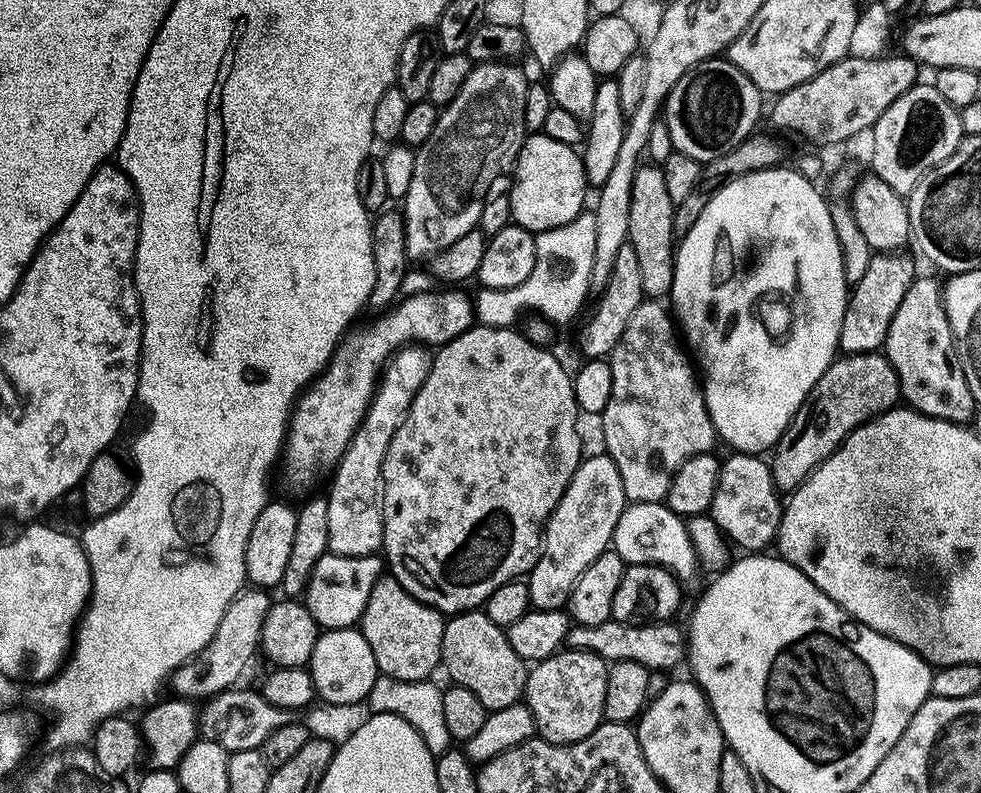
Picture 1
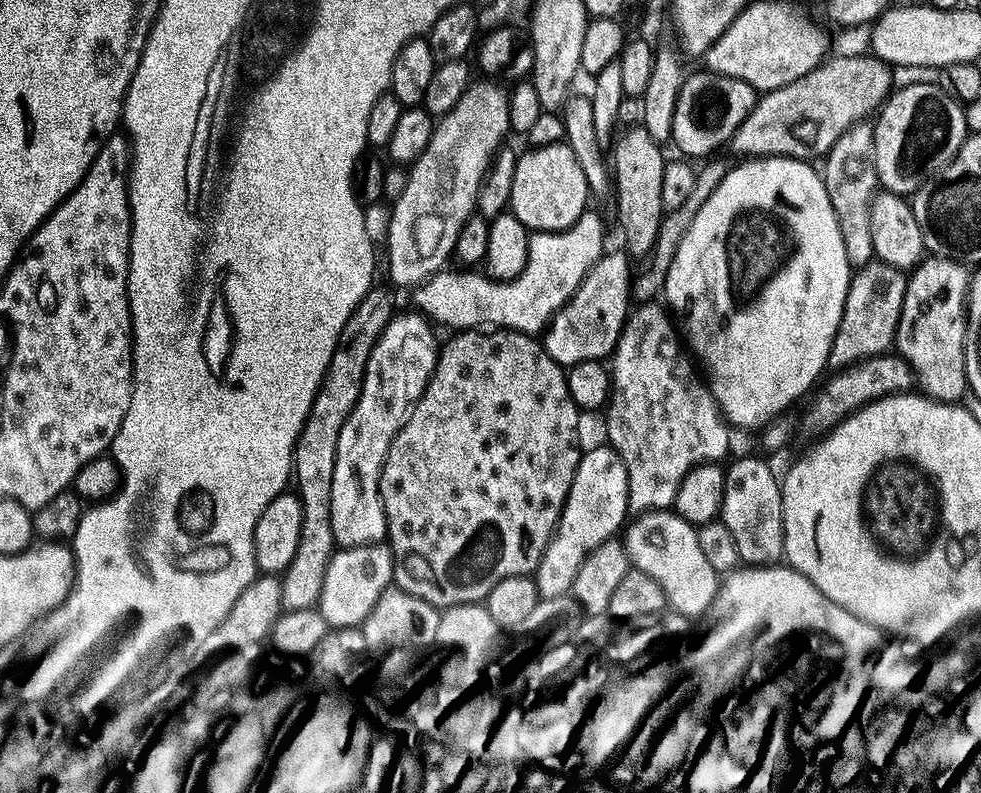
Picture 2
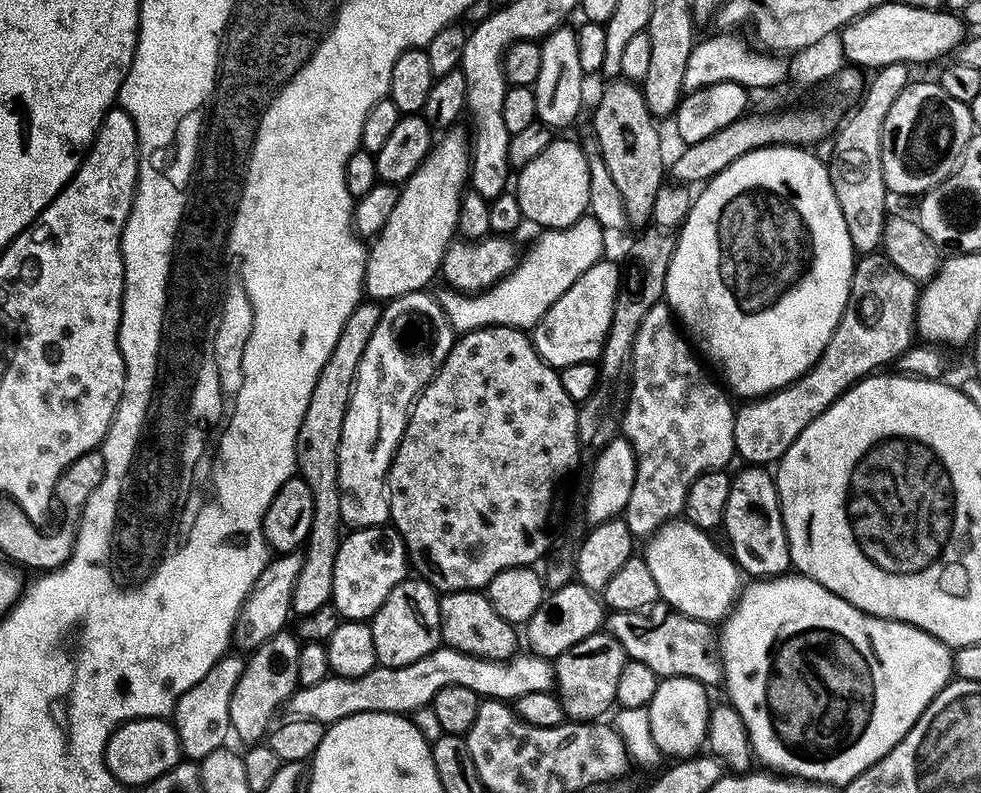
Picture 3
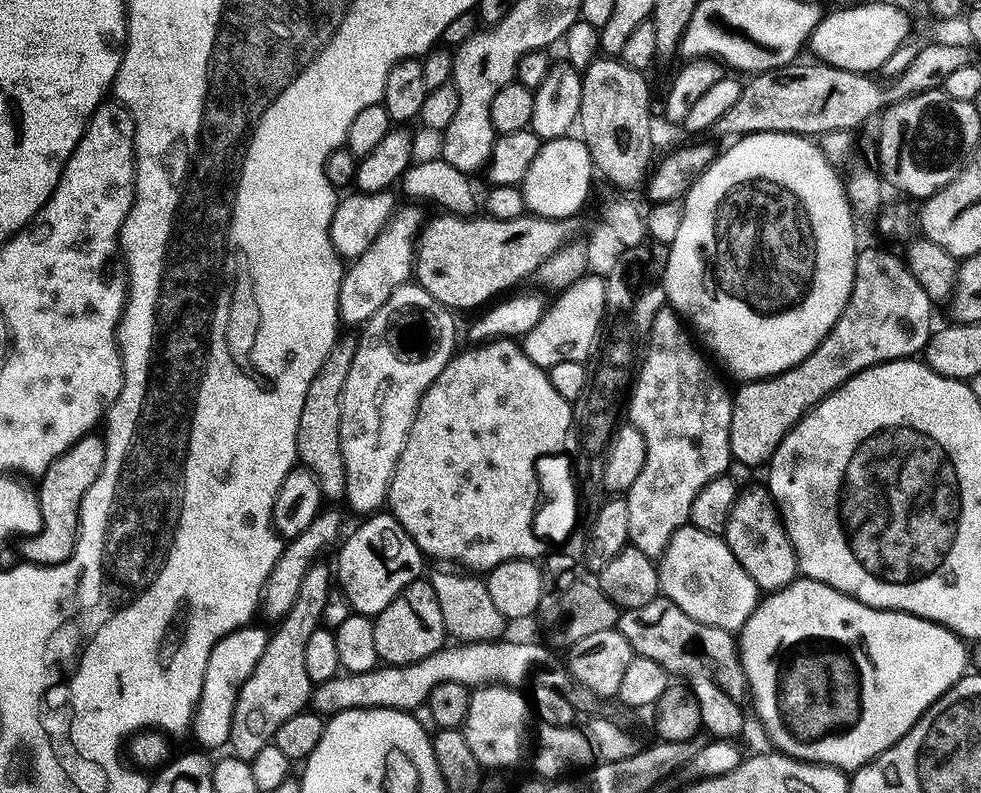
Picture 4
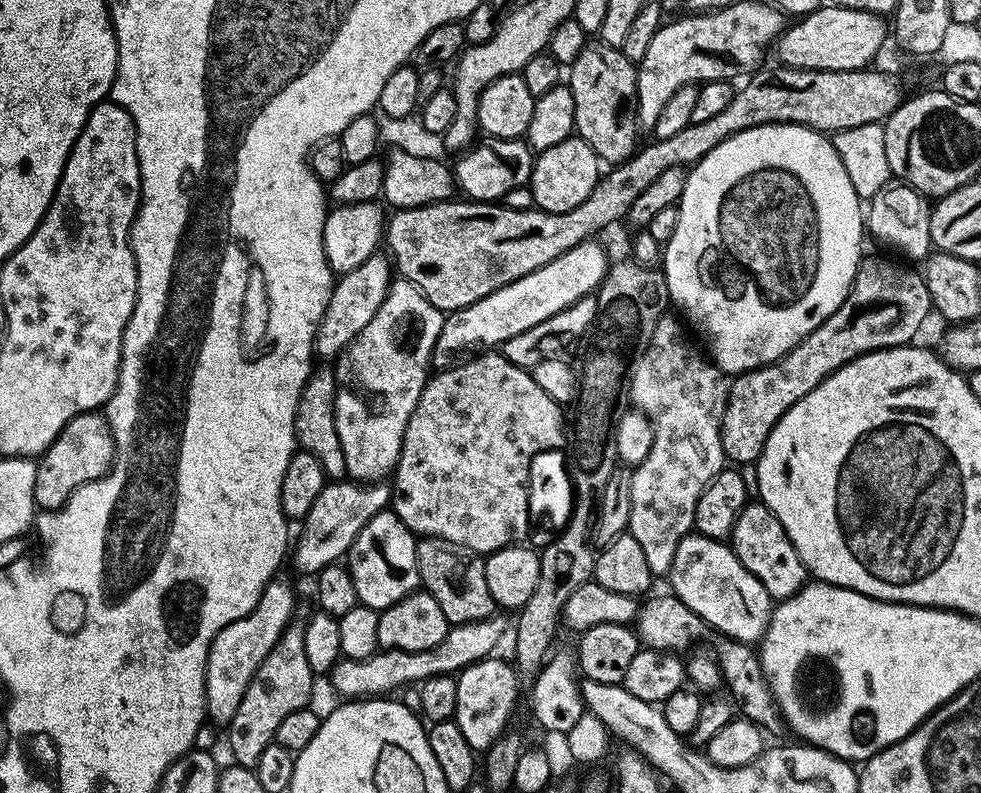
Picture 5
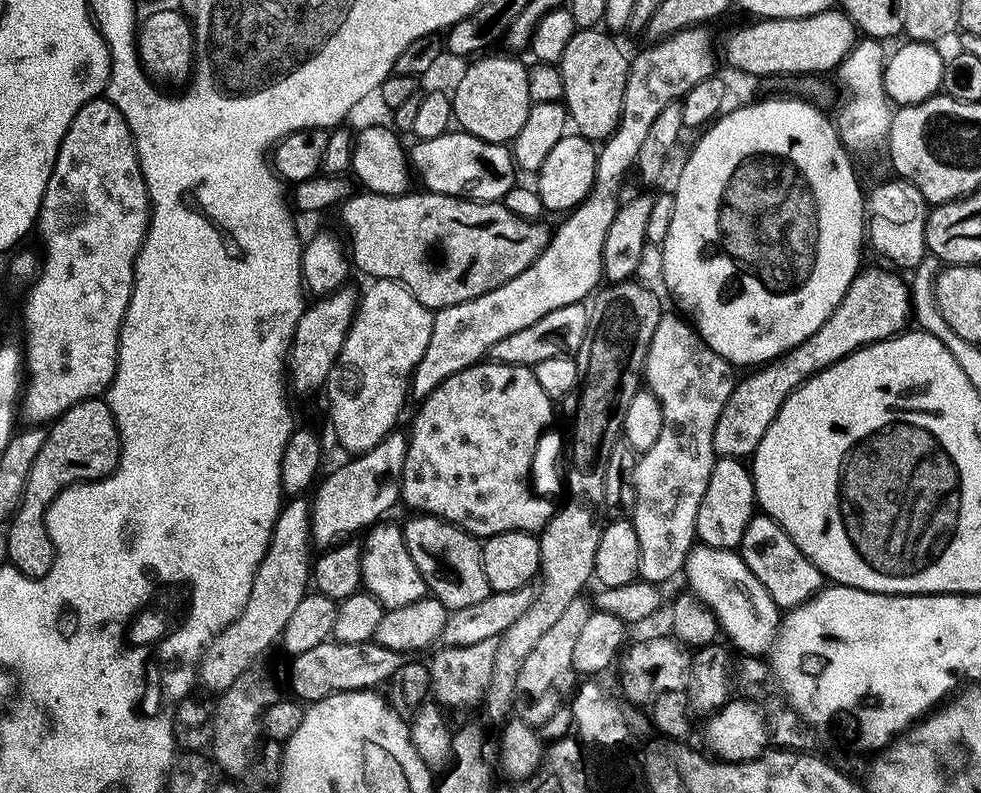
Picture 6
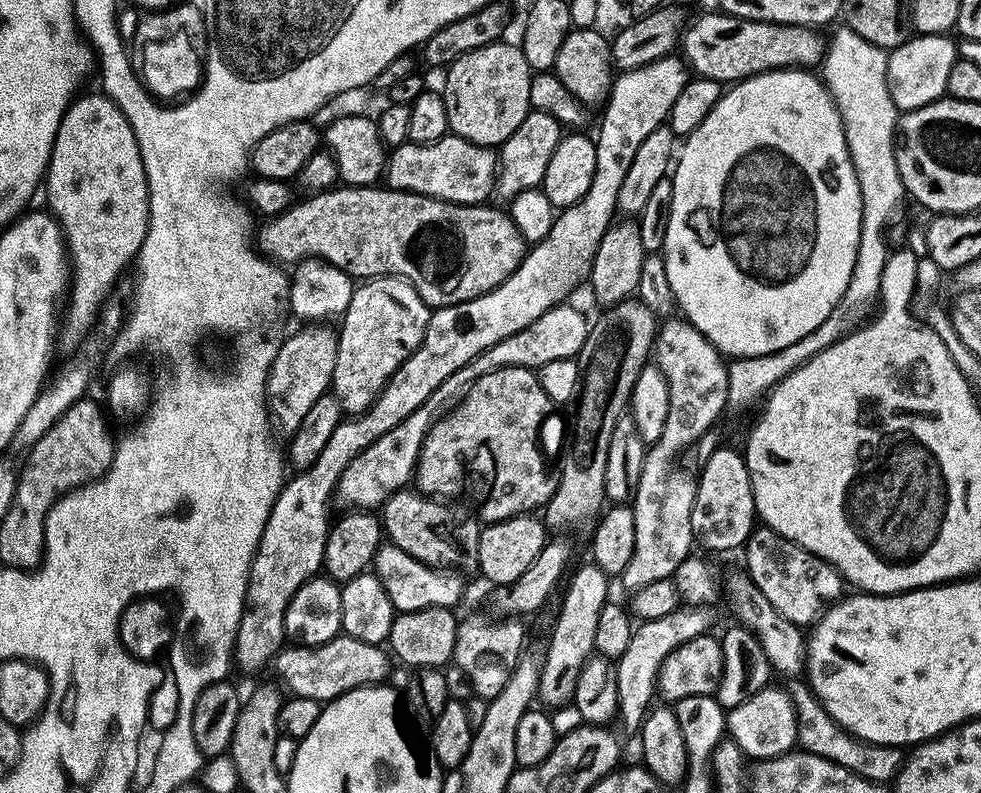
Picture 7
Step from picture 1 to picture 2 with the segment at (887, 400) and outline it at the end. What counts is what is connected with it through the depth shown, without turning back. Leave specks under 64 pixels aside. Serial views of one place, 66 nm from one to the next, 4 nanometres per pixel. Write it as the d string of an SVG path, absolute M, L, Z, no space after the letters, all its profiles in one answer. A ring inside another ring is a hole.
M898 354L875 356L873 360L863 360L861 364L837 371L833 376L836 377L828 385L825 383L811 397L812 405L805 410L804 417L800 420L802 427L812 428L816 438L823 437L829 430L848 419L852 413L860 411L864 405L873 404L875 400L883 400L885 396L911 393L917 387L916 373Z

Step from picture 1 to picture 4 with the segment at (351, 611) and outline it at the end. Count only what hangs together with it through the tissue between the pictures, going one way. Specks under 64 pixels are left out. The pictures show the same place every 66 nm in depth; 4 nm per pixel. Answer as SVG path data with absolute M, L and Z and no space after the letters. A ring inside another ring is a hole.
M392 515L370 516L361 524L364 525L349 540L347 537L339 549L338 588L355 615L375 618L406 590L406 586L425 575L426 557Z

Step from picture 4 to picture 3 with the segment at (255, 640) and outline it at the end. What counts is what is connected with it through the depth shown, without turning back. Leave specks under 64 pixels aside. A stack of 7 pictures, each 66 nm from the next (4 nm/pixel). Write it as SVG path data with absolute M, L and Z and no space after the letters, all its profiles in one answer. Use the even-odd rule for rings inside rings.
M235 654L225 656L217 662L214 670L210 670L210 674L206 674L206 678L202 678L202 682L198 682L198 686L194 686L194 690L187 692L176 704L174 725L183 755L189 761L210 758L210 754L222 750L229 743L228 736L230 740L233 735L230 702L234 698L234 690L238 690L238 682L242 682L244 665L245 661L239 660Z

